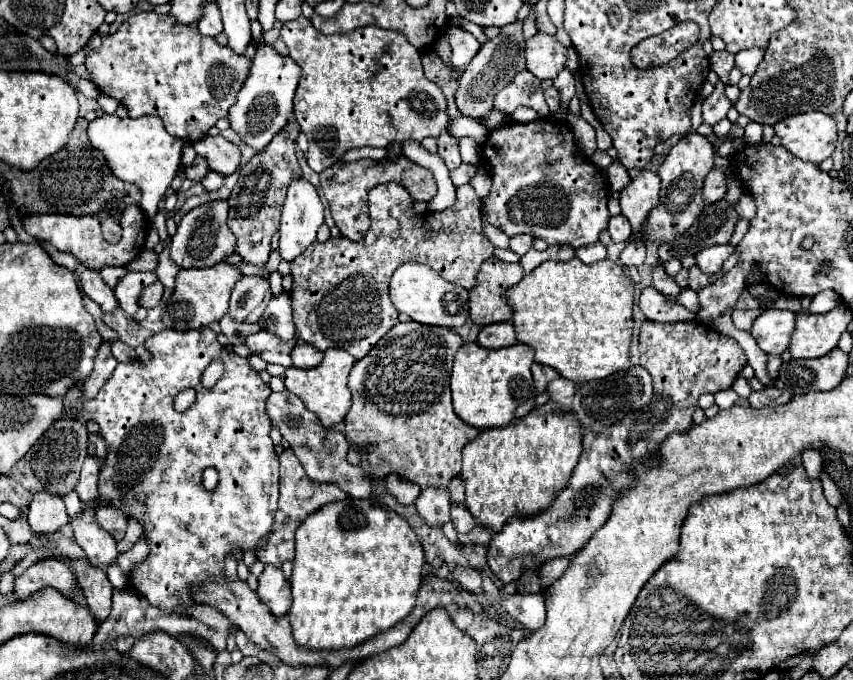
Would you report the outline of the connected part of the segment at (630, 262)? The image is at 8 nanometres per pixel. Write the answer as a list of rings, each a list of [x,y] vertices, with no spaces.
[[[631,240],[627,248],[621,252],[621,262],[625,266],[641,266],[645,260],[645,244],[639,240]]]

